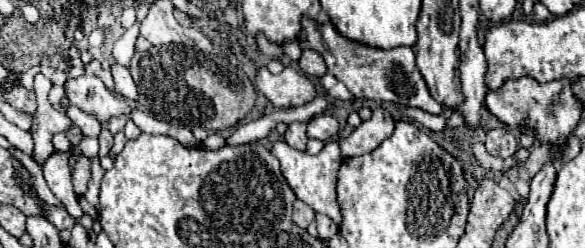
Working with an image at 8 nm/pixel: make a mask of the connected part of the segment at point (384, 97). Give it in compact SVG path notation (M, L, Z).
M304 20L302 26L304 26L304 30L300 36L300 46L318 50L324 56L328 72L334 74L340 82L344 82L346 88L354 94L354 98L376 100L376 102L394 102L394 104L402 104L402 106L422 108L424 112L430 112L430 114L446 112L446 108L440 106L430 96L426 82L416 68L412 48L408 48L408 46L398 46L392 50L372 48L372 46L344 38L332 24L314 26L310 20Z

